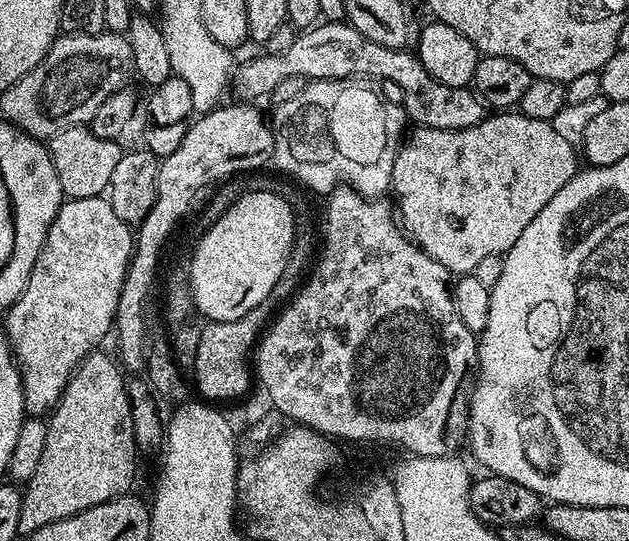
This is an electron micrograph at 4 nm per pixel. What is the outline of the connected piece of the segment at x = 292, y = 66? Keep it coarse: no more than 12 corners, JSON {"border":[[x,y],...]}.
{"border":[[320,21],[233,74],[243,100],[289,76],[393,80],[416,127],[473,128],[474,89],[441,84],[410,49]]}

